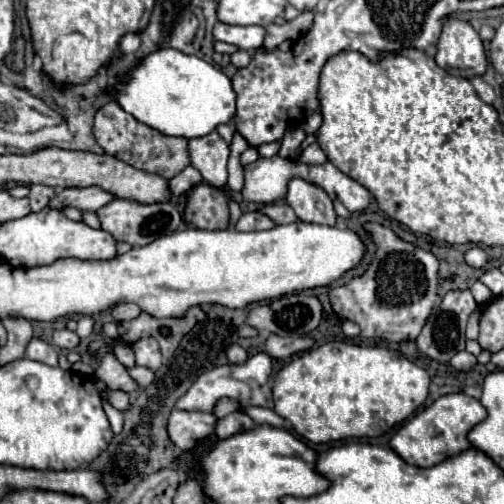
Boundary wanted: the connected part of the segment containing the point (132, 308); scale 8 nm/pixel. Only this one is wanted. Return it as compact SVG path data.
M124 303L124 305L116 305L112 309L112 317L114 321L126 321L126 319L134 319L140 315L140 307L134 303Z

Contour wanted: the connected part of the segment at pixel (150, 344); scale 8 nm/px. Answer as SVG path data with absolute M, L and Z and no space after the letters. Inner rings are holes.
M146 337L146 339L138 339L132 345L132 351L136 355L136 365L148 367L152 371L156 371L162 365L162 353L160 353L160 345L158 341L154 341L154 337Z

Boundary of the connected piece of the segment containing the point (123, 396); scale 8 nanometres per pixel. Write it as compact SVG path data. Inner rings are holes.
M121 390L110 393L110 405L112 405L112 407L116 407L116 409L120 409L120 411L128 409L130 405L128 393Z

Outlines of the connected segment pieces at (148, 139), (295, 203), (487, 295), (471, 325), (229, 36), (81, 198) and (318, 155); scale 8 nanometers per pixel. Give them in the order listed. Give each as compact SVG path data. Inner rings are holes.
M110 99L106 105L102 105L94 117L94 137L96 143L112 157L118 157L120 161L142 169L146 173L156 173L162 175L166 179L174 177L176 173L180 173L186 165L190 165L190 155L188 155L188 141L186 137L166 137L164 133L158 133L156 129L150 129L148 125L142 125L140 121L134 121L134 117L130 117L130 113L126 113L118 101ZM156 149L170 149L170 153L166 155L158 155Z
M292 179L286 195L288 205L294 209L300 221L318 223L318 225L334 225L336 213L332 207L332 199L324 193L324 189L304 181Z
M476 281L476 283L470 287L470 291L472 291L472 295L474 295L474 299L476 299L478 303L488 303L488 301L492 299L490 289L488 289L484 283L480 283L480 281Z
M478 305L476 311L472 313L470 321L468 321L468 329L466 329L466 337L468 339L476 339L478 337L478 321L480 321L480 317L482 317L482 307Z
M216 23L214 27L214 37L218 41L226 41L226 43L234 43L244 51L256 51L262 47L264 41L264 27L260 25L226 25L226 23Z
M92 185L92 187L68 187L68 189L62 189L54 199L50 199L50 207L54 209L62 209L66 205L72 205L80 211L98 211L100 207L108 205L110 201L114 201L116 197L108 191L104 191L102 187L98 185Z
M312 143L300 151L300 161L308 163L308 165L320 165L320 163L326 163L326 155L316 143Z

